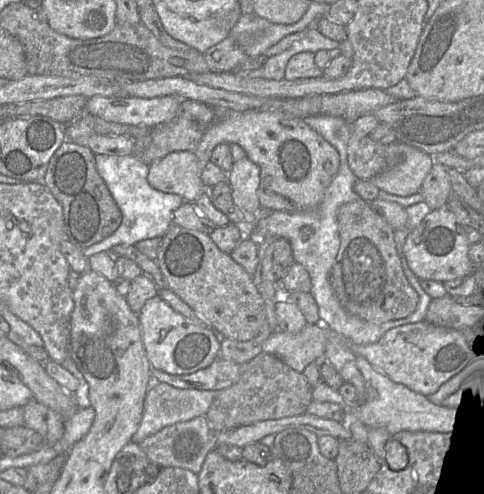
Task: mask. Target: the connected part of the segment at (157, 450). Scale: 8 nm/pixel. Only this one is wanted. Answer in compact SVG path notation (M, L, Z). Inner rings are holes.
M198 416L185 422L178 422L162 428L160 431L145 438L139 443L150 462L161 467L179 467L198 474L209 451L217 446L216 432L209 426L205 416Z

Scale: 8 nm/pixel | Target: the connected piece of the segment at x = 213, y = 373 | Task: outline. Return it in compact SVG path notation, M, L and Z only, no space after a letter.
M219 357L206 368L191 374L172 375L151 367L149 386L158 381L180 389L221 391L235 384L240 372L241 365Z

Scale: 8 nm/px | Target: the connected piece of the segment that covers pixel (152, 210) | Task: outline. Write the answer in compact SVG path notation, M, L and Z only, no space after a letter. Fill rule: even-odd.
M96 154L95 163L98 173L122 212L122 222L112 235L99 243L83 248L83 254L89 258L101 251L110 252L117 245L135 245L141 240L162 238L173 223L174 212L184 202L183 198L177 194L154 189L147 179L149 165L133 155Z

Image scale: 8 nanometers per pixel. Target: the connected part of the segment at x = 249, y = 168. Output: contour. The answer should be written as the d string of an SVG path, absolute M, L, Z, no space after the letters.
M247 156L235 161L227 173L226 181L231 187L232 198L243 214L242 229L245 237L254 232L259 220L259 180L259 167Z

